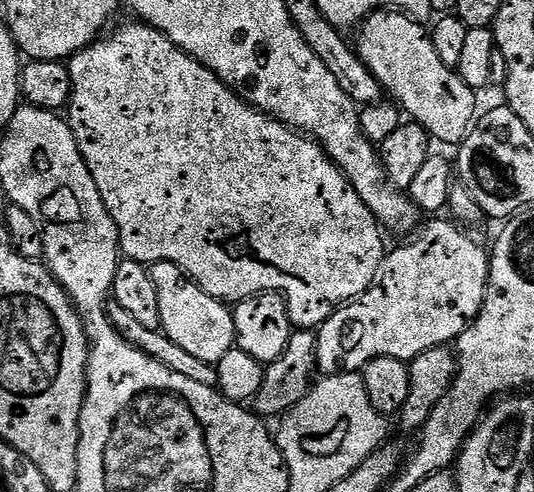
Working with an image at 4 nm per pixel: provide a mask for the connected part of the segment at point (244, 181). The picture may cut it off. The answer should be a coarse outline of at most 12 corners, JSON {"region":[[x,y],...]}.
{"region":[[149,23],[68,60],[121,255],[295,329],[382,225]]}

